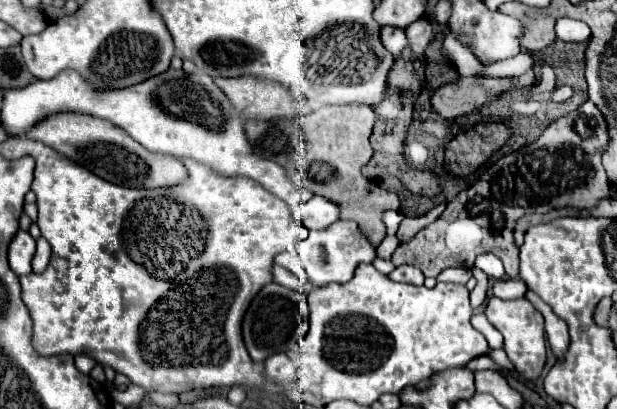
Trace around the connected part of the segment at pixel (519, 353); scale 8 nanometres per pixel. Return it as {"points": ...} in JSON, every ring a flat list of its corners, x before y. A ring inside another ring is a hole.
{"points":[[490,296,484,308,486,318,496,326,496,330,504,336,504,350,514,364,514,370,518,376,526,380,540,378,540,372,546,364,546,336,544,336,544,318,542,314,526,300,502,300,496,296]]}

